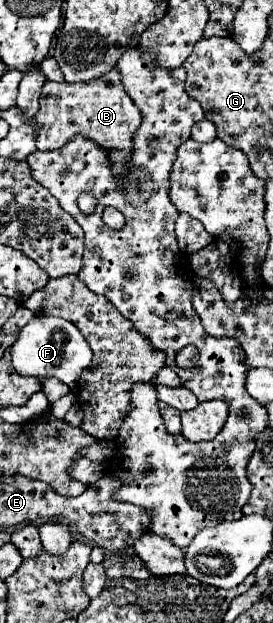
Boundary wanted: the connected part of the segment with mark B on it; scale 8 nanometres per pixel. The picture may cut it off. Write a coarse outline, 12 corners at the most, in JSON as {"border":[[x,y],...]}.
{"border":[[116,67],[90,83],[46,81],[36,147],[82,133],[126,169],[142,121]]}

